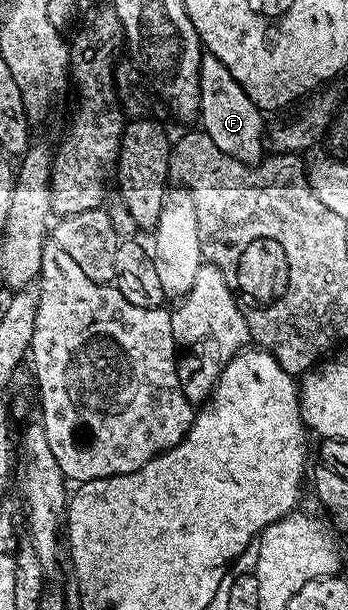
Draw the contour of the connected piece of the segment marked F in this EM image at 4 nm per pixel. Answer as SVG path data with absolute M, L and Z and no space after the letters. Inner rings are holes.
M203 55L198 81L200 82L198 114L201 131L206 132L208 138L212 138L212 142L216 142L220 150L224 150L224 154L243 160L246 164L257 165L264 156L263 109L256 107L252 98L246 96L246 91L240 86L240 82L232 78L230 71L215 56Z

